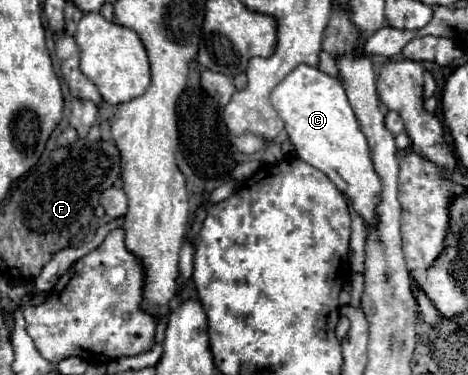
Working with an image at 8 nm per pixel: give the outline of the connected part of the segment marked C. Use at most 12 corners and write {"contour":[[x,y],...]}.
{"contour":[[299,65],[273,89],[297,157],[373,225],[381,181],[341,81]]}

